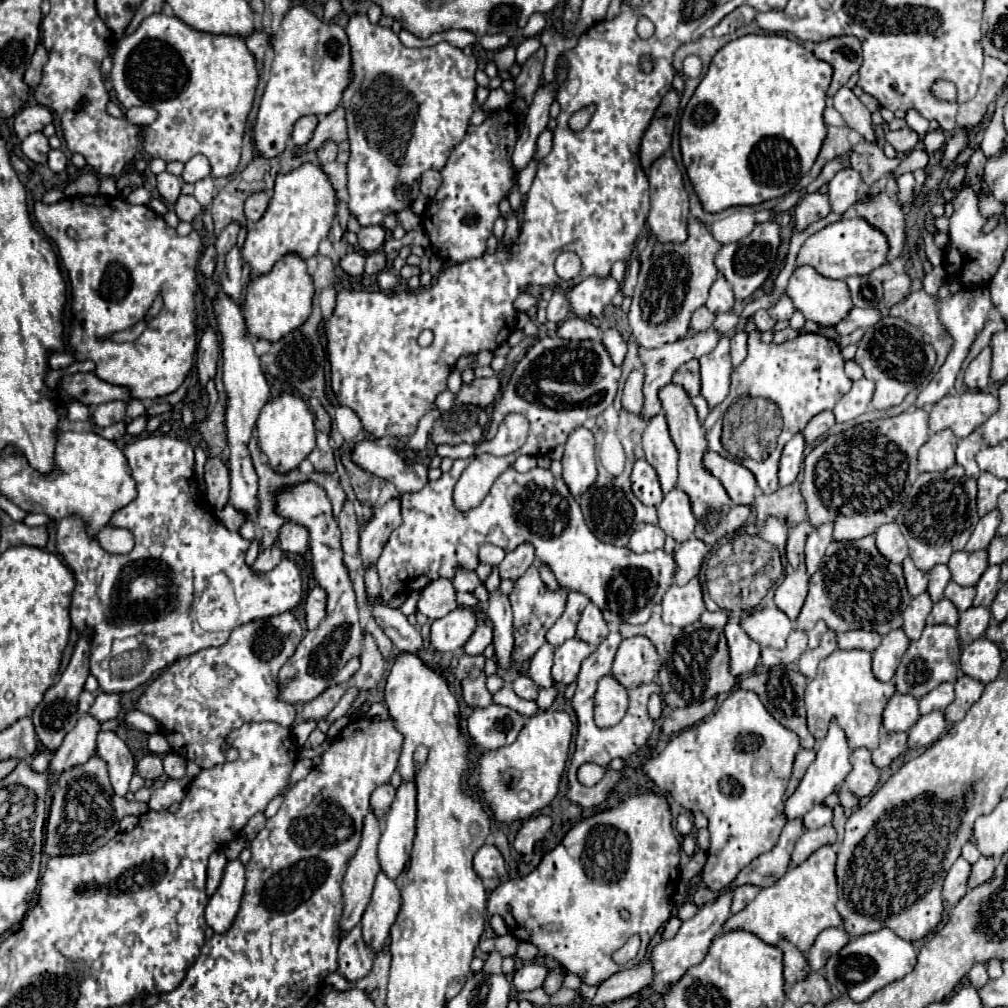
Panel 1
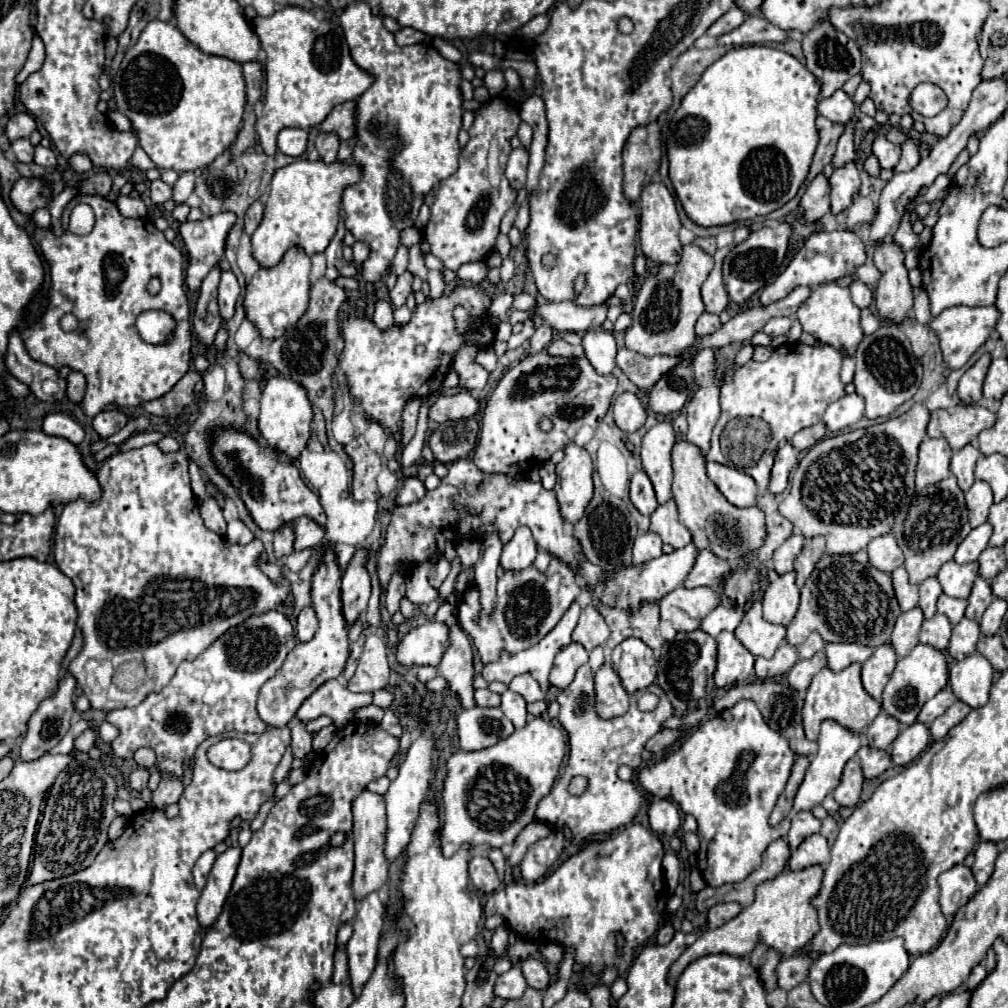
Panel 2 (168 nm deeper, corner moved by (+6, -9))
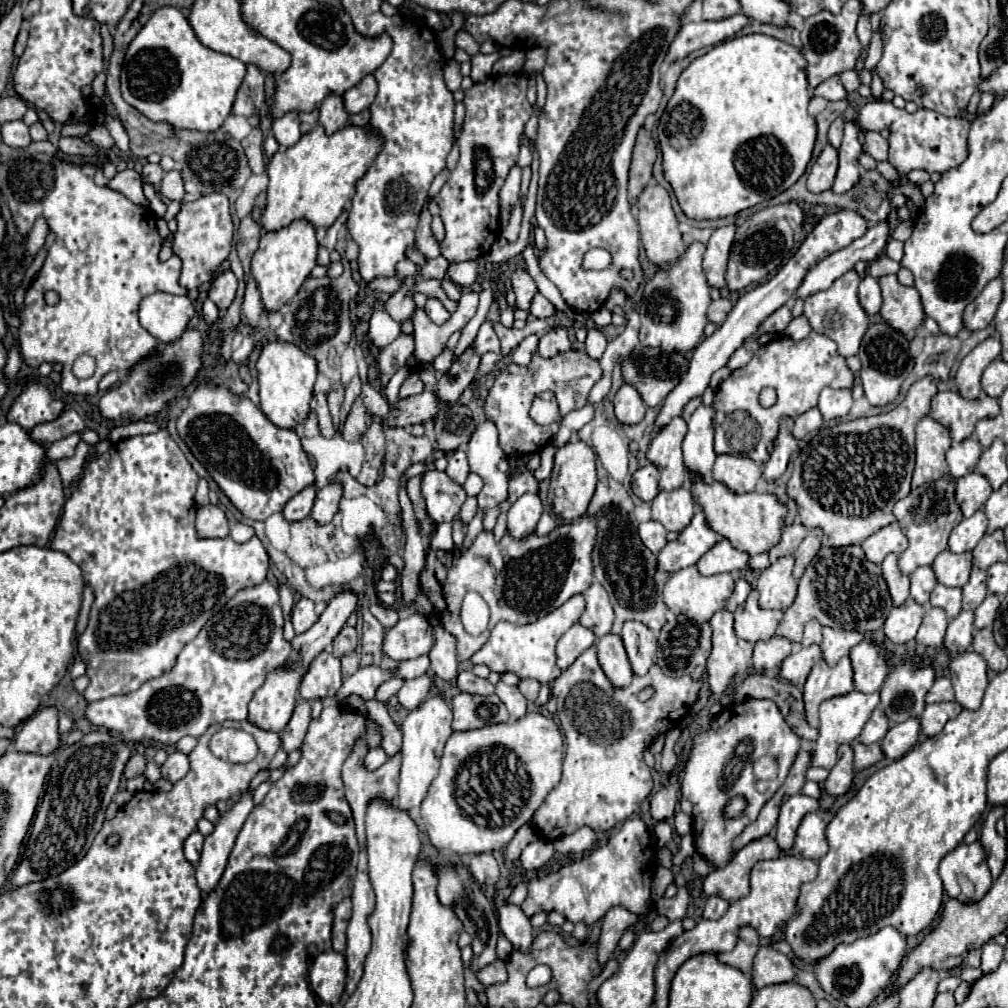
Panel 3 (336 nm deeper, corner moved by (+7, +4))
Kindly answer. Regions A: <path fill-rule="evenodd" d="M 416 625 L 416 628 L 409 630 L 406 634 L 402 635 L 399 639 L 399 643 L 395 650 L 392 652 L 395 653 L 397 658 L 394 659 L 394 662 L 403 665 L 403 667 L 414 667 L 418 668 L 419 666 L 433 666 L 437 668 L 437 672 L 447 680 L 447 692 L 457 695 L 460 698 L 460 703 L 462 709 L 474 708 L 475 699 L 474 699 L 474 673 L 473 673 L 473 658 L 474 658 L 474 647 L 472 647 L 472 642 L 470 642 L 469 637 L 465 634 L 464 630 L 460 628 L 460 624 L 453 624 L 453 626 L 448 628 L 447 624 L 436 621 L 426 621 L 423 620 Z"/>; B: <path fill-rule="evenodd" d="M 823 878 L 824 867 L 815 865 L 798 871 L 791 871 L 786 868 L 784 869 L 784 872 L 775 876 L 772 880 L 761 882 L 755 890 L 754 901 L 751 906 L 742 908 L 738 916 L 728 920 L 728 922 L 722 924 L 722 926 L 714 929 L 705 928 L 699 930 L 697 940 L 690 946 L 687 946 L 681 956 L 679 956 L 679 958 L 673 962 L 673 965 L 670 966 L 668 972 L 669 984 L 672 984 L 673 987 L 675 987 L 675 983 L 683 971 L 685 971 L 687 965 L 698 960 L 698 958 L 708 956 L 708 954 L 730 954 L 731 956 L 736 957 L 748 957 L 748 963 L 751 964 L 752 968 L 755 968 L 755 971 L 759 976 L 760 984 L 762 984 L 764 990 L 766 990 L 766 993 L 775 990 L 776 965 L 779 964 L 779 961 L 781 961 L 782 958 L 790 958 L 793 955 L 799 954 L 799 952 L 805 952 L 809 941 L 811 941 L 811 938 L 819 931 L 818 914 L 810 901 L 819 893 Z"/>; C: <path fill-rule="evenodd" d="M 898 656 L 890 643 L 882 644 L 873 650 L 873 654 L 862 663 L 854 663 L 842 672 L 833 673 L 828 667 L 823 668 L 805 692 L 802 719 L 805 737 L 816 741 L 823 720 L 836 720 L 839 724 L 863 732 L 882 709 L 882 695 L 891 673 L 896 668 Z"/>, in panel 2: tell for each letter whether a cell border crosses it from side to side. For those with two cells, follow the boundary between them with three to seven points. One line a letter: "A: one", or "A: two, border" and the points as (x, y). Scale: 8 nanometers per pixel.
A: two, border (448, 628), (447, 643), (436, 667)
B: two, border (748, 956), (747, 954), (762, 941), (772, 947), (782, 957)
C: two, border (862, 663), (860, 670), (862, 688), (868, 695), (871, 695), (881, 703)

